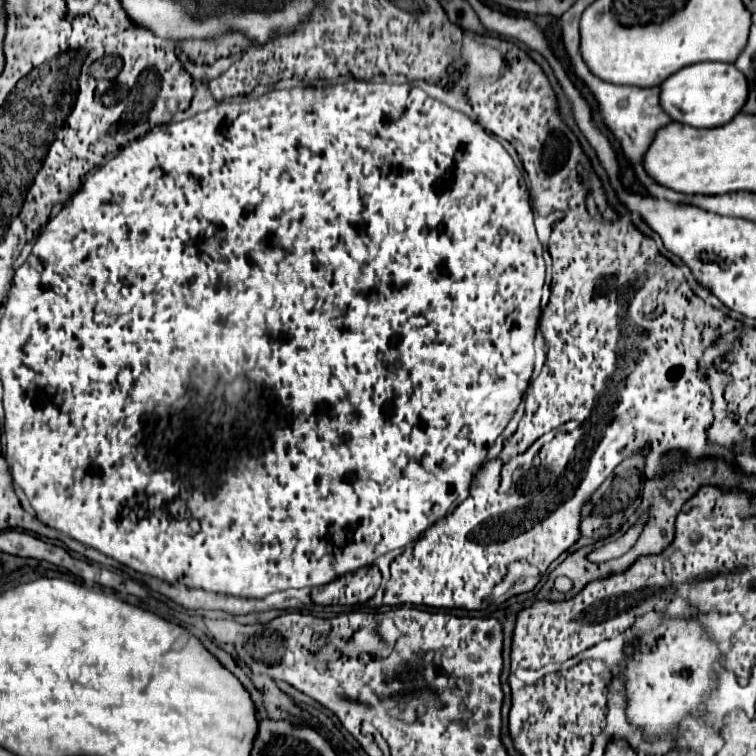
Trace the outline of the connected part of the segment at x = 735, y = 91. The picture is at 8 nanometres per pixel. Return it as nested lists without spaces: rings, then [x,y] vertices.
[[[702,62],[692,64],[668,78],[662,84],[662,106],[672,116],[674,122],[682,122],[696,128],[716,128],[730,122],[744,102],[748,100],[748,82],[744,74],[736,70],[734,64],[720,64],[720,62]]]

